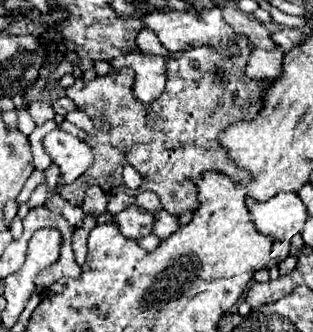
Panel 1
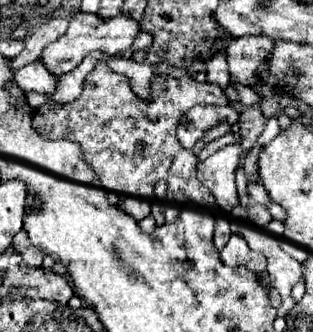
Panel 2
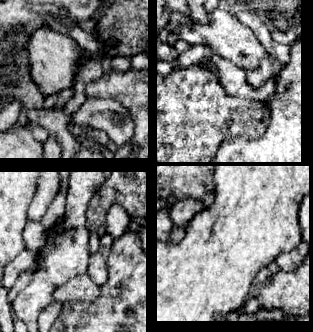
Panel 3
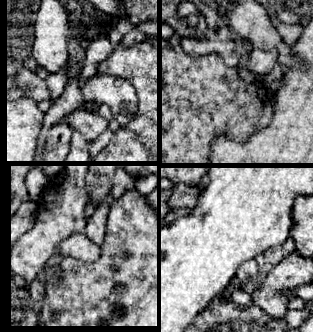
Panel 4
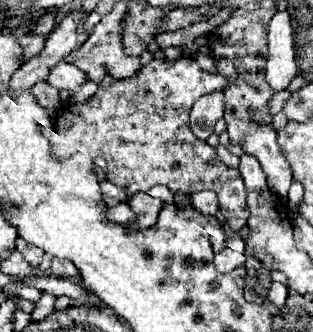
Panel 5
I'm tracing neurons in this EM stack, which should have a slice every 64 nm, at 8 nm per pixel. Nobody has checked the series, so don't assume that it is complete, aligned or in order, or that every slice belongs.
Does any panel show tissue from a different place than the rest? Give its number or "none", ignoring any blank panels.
none

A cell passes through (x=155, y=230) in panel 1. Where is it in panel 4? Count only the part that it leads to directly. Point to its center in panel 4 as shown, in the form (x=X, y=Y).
(x=183, y=197)

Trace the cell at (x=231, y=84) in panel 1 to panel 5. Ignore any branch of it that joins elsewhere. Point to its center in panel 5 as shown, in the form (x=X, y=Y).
(x=140, y=124)

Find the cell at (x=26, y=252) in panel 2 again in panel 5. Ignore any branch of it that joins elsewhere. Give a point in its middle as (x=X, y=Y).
(x=33, y=255)

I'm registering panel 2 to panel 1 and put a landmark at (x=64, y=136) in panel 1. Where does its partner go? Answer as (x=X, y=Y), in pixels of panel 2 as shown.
(x=229, y=144)

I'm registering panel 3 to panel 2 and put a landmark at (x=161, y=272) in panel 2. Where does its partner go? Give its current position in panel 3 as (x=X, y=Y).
(x=161, y=285)

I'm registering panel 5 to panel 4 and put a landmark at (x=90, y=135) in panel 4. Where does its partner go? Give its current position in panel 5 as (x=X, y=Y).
(x=237, y=149)

